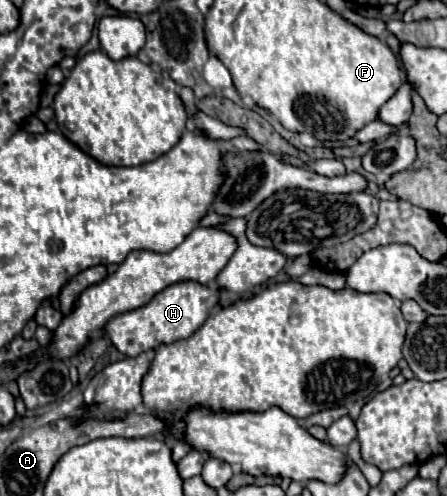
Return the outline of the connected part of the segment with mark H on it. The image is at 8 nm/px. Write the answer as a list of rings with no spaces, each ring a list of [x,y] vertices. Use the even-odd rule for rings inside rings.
[[[198,282],[172,284],[160,294],[156,294],[146,306],[110,318],[104,326],[104,332],[110,342],[118,348],[118,352],[122,352],[124,356],[138,356],[142,352],[156,350],[162,344],[170,344],[192,336],[204,324],[208,314],[216,310],[218,294],[220,292],[216,288],[202,286]]]

